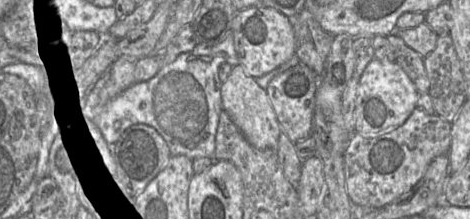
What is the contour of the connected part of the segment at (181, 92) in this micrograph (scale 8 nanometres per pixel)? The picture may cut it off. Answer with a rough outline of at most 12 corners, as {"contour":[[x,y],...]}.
{"contour":[[232,32],[197,44],[88,120],[113,147],[134,124],[171,156],[213,159],[219,67],[240,64]]}

